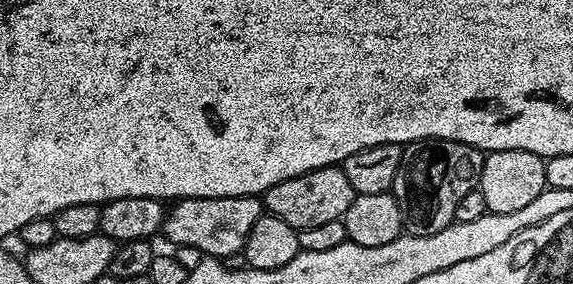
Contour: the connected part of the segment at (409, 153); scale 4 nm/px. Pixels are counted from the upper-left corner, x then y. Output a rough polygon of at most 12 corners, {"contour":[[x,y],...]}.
{"contour":[[403,147],[393,194],[408,235],[441,233],[479,186],[484,152]]}

